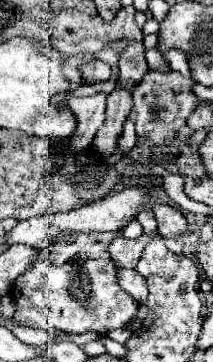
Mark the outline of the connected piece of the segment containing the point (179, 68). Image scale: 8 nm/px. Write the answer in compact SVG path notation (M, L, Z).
M163 52L163 56L167 58L167 62L171 64L171 68L175 72L179 72L185 78L191 78L191 70L187 68L187 56L181 52Z

